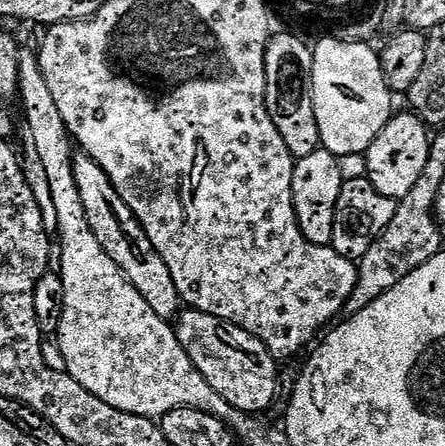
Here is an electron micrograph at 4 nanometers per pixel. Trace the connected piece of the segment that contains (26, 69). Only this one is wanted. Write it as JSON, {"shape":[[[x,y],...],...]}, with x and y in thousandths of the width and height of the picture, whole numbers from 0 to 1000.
{"shape":[[[83,139],[49,141],[43,159],[43,204],[49,262],[58,267],[56,287],[79,314],[92,365],[90,381],[106,401],[117,473],[121,484],[126,482],[126,509],[135,516],[135,635],[144,641],[144,700],[135,706],[135,753],[128,756],[126,769],[135,776],[142,830],[157,845],[166,845],[166,854],[175,854],[184,872],[211,881],[211,890],[238,899],[238,908],[274,926],[366,935],[411,913],[440,913],[447,922],[467,919],[470,897],[458,895],[463,865],[454,836],[438,825],[418,787],[409,783],[389,726],[371,709],[346,702],[337,684],[328,684],[310,652],[283,630],[265,594],[256,594],[256,585],[247,585],[243,570],[220,549],[202,513],[166,401],[162,309]]]}

